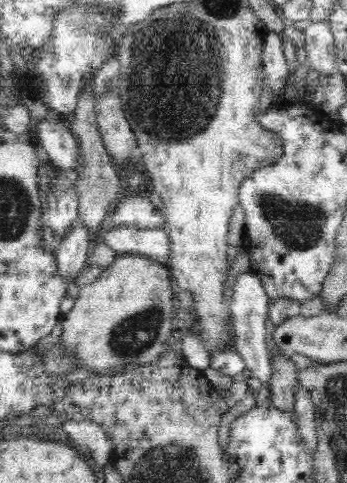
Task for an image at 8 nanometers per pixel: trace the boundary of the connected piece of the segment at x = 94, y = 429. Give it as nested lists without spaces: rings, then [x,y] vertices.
[[[66,420],[60,431],[73,446],[85,444],[99,466],[104,467],[110,461],[113,443],[98,423]]]

